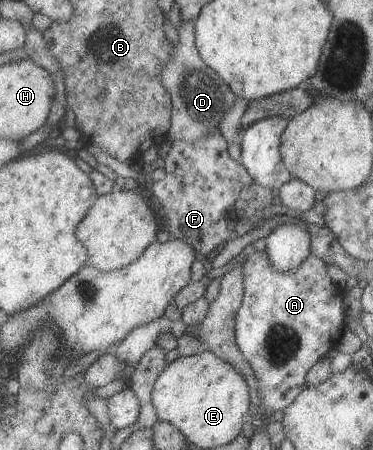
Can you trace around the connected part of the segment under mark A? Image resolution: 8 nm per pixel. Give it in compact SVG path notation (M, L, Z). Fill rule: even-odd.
M265 249L264 253L255 252L246 258L244 263L244 296L242 299L241 307L237 310L235 316L235 329L236 329L236 344L242 351L244 358L251 364L254 374L256 375L259 393L260 403L256 408L255 414L261 414L266 417L265 411L272 409L273 412L277 410L284 410L289 407L293 400L299 395L299 392L306 386L306 375L309 369L315 365L321 358L323 358L329 350L336 346L336 341L341 337L341 328L347 323L347 315L345 312L344 297L346 290L343 290L340 286L334 283L331 278L331 274L327 271L326 263L316 255L311 254L301 265L291 273L279 273L276 268L270 262L268 253Z

